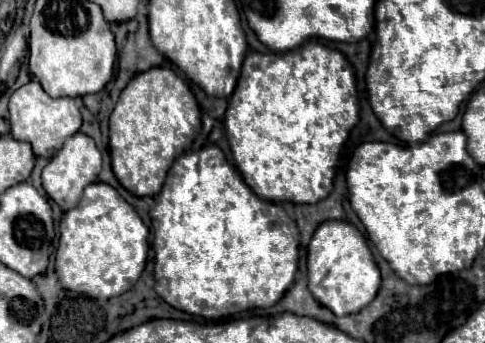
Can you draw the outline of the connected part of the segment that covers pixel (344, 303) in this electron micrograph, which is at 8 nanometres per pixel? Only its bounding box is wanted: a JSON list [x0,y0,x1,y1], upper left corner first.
[307,220,381,316]

